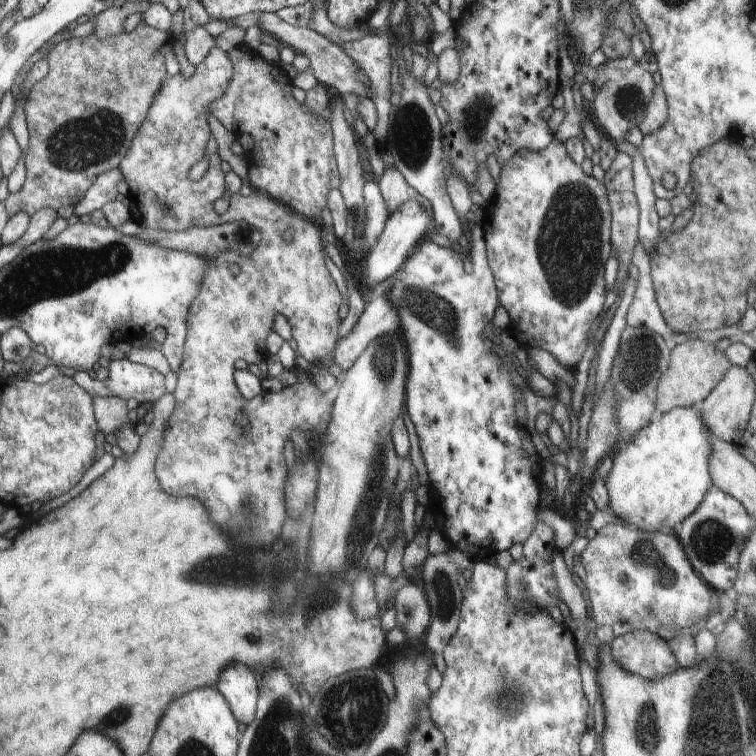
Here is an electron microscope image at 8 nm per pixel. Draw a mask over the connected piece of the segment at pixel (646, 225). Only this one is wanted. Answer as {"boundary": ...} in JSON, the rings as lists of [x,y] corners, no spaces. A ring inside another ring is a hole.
{"boundary":[[[641,150],[633,152],[633,194],[637,198],[639,208],[639,242],[643,250],[649,250],[655,242],[659,232],[659,216],[655,212],[655,192],[653,192],[653,180],[645,168],[645,160],[641,156]]]}

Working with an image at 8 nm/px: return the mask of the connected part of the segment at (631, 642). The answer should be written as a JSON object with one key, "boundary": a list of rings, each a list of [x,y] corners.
{"boundary":[[[629,630],[611,640],[611,646],[615,660],[619,660],[627,672],[639,674],[647,680],[665,676],[679,668],[679,662],[667,642],[651,632]]]}

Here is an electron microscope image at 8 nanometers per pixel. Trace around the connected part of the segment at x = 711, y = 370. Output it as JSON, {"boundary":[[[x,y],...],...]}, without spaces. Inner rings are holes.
{"boundary":[[[691,338],[683,344],[677,344],[671,350],[669,368],[661,374],[657,384],[657,400],[655,400],[657,414],[661,416],[673,408],[695,408],[699,402],[703,402],[709,396],[709,392],[721,382],[721,378],[731,366],[733,364],[727,360],[725,352],[711,342]]]}

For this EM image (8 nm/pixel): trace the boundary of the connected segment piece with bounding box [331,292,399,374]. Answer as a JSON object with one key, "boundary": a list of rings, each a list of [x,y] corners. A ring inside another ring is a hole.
{"boundary":[[[379,292],[373,298],[369,298],[367,308],[355,324],[355,330],[351,330],[347,336],[339,340],[331,356],[333,364],[337,364],[345,374],[375,338],[381,338],[395,330],[399,330],[399,314],[395,308],[391,308],[387,296]]]}

